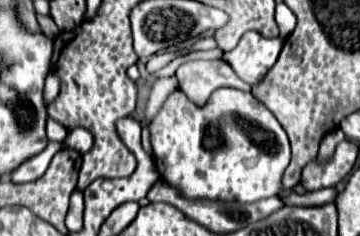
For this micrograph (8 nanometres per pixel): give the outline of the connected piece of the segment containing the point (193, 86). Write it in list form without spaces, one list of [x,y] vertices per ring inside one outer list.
[[[189,60],[183,62],[177,72],[179,88],[193,100],[195,104],[205,104],[209,94],[217,88],[231,86],[239,90],[251,90],[251,86],[237,78],[237,74],[231,72],[231,66],[223,60]]]

